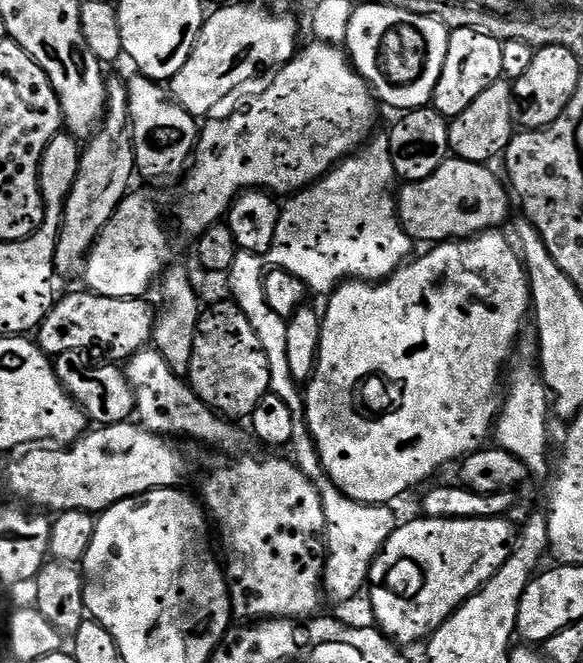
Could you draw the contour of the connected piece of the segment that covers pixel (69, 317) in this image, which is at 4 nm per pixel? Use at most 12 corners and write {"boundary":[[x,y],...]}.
{"boundary":[[61,295],[38,329],[55,358],[149,347],[158,319],[144,298]]}

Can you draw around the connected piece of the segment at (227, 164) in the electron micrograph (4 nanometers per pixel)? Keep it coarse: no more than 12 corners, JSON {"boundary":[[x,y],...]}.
{"boundary":[[303,45],[201,127],[192,238],[240,193],[295,194],[363,148],[378,101],[343,47]]}

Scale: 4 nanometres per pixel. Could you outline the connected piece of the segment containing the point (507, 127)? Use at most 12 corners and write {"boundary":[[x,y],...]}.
{"boundary":[[501,78],[448,125],[451,155],[487,165],[518,131]]}

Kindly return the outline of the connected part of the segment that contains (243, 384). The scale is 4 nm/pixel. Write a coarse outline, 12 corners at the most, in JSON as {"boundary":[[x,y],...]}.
{"boundary":[[231,299],[201,311],[186,379],[225,418],[251,417],[270,362]]}

